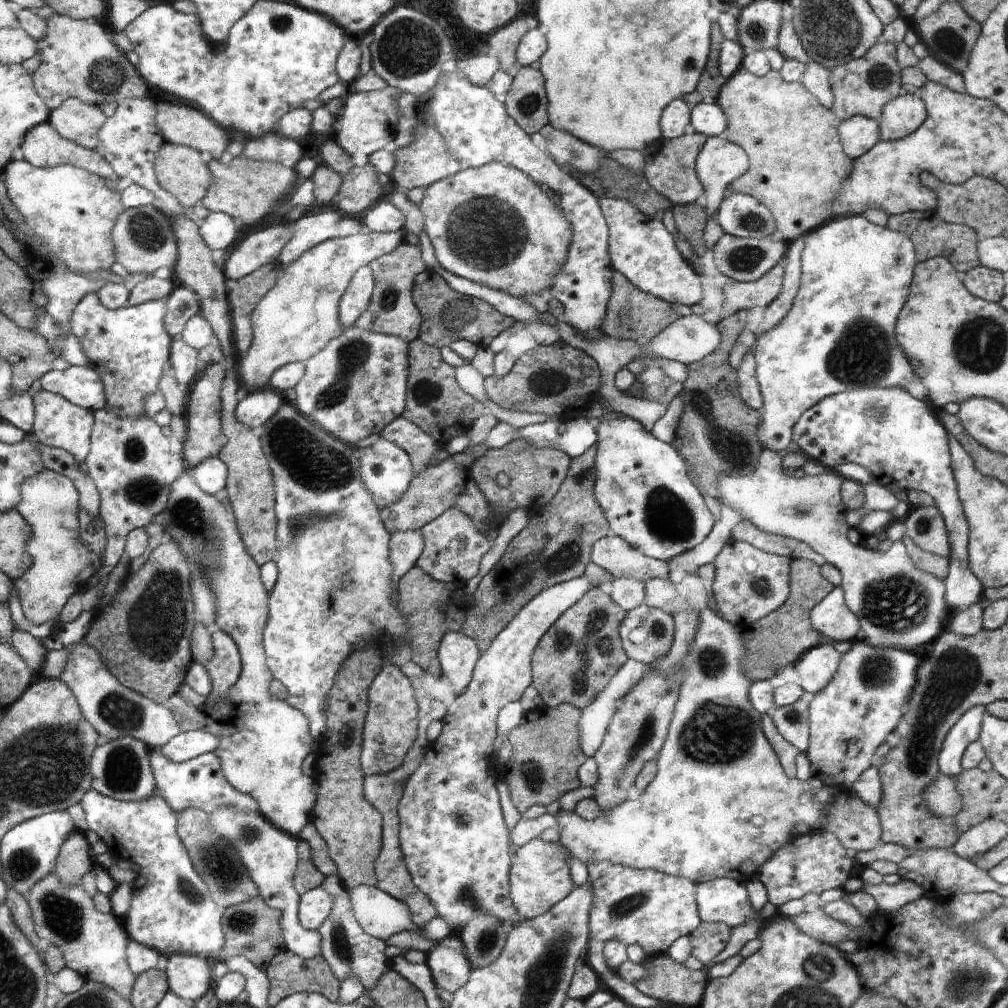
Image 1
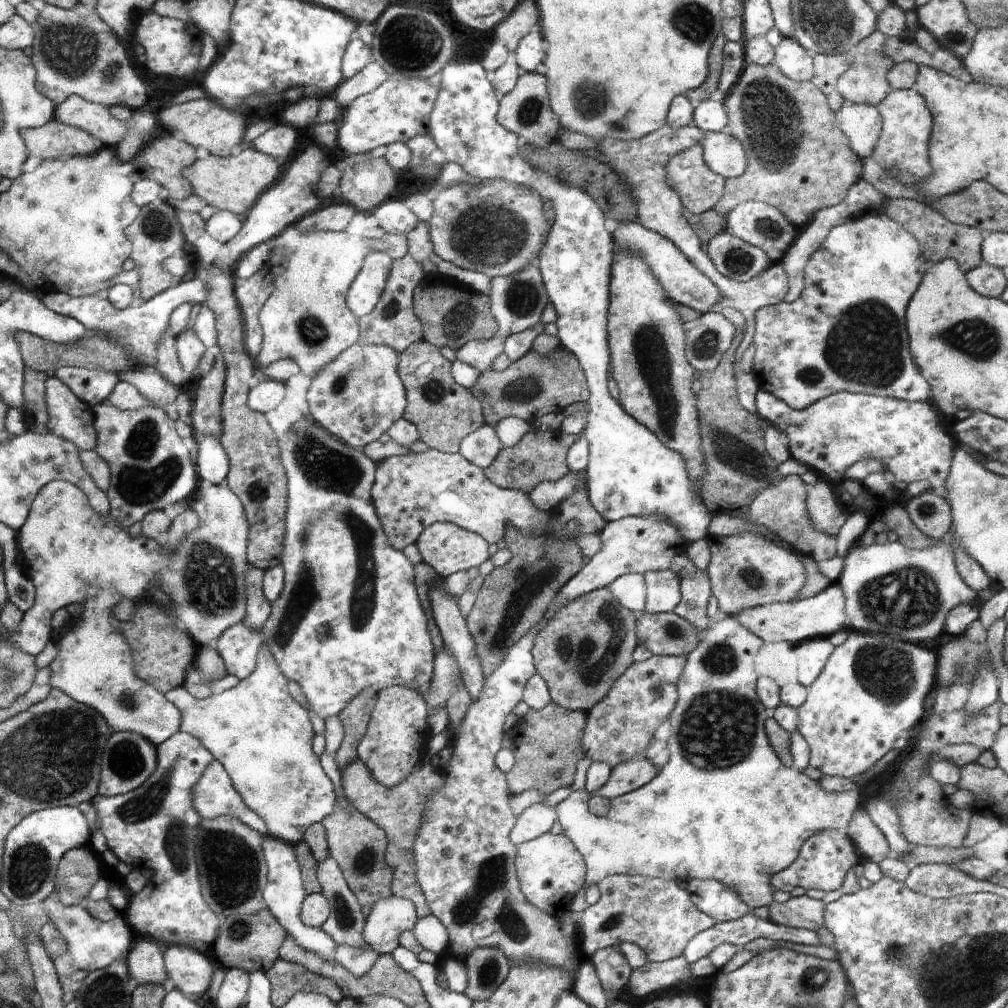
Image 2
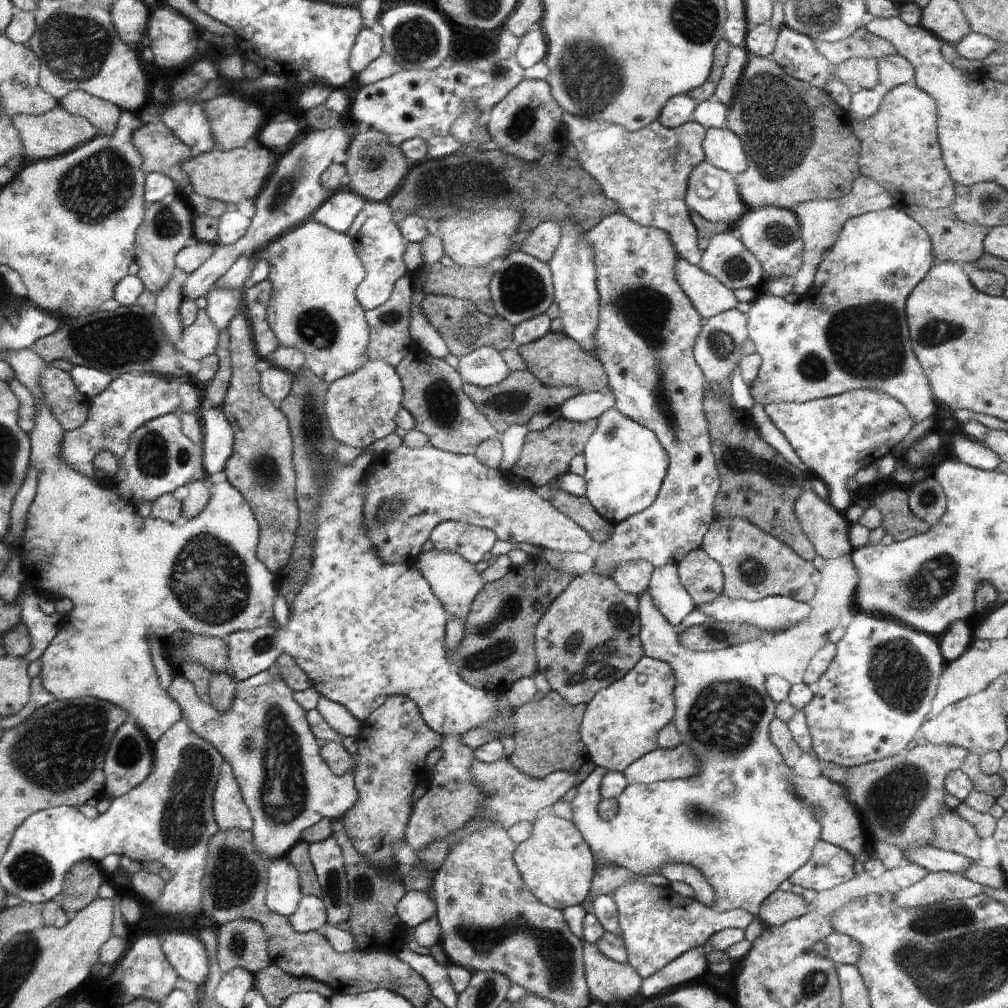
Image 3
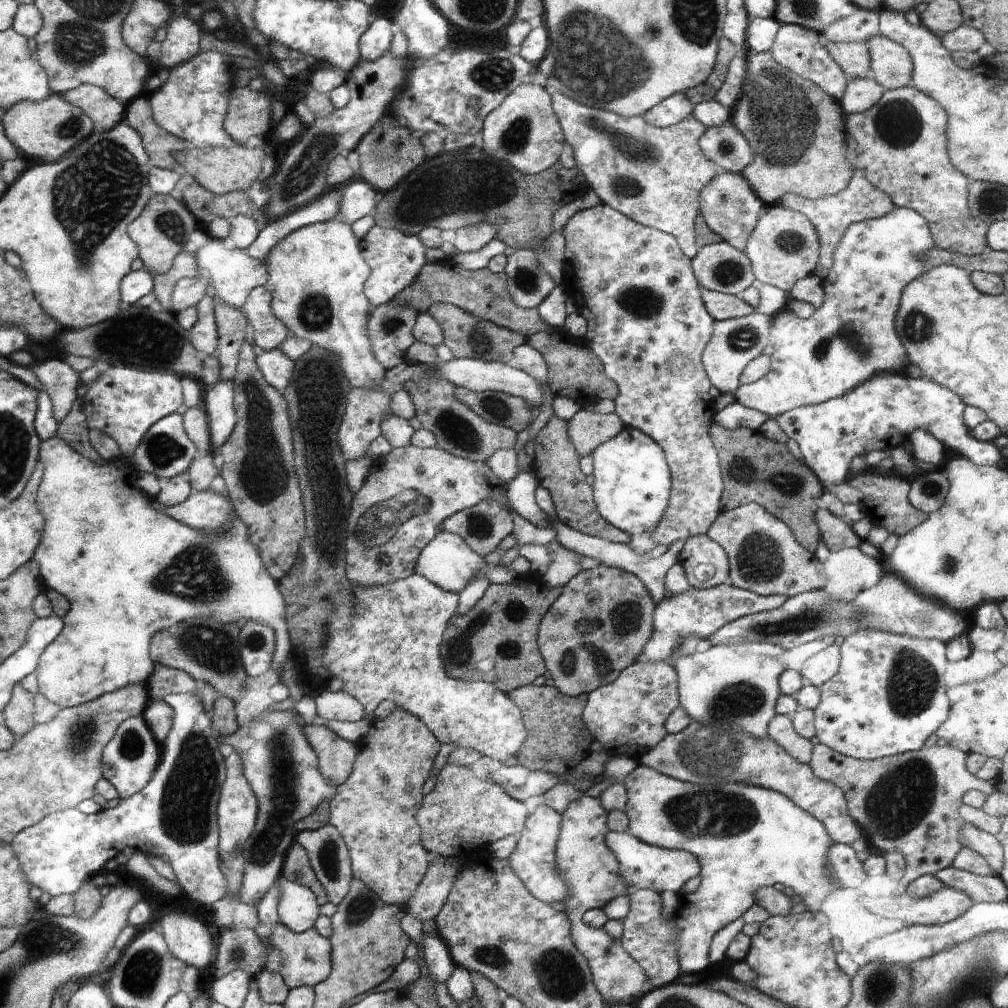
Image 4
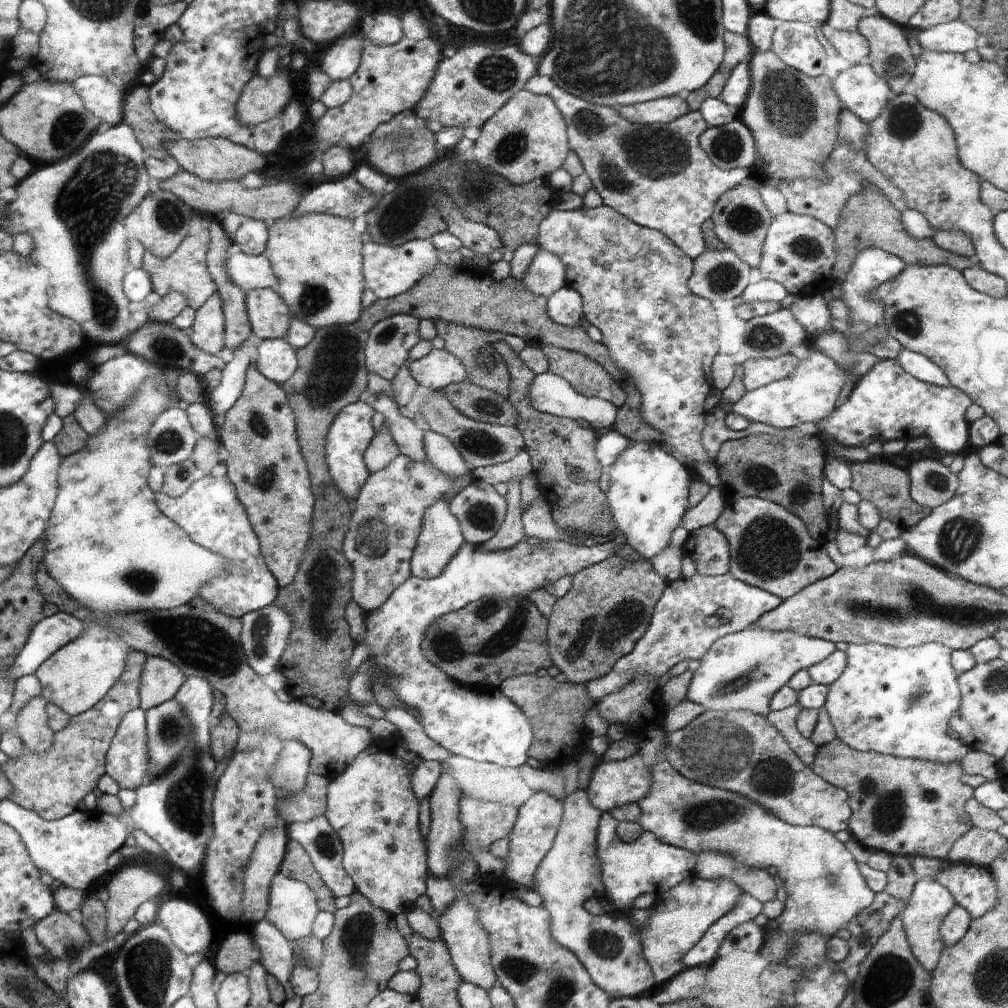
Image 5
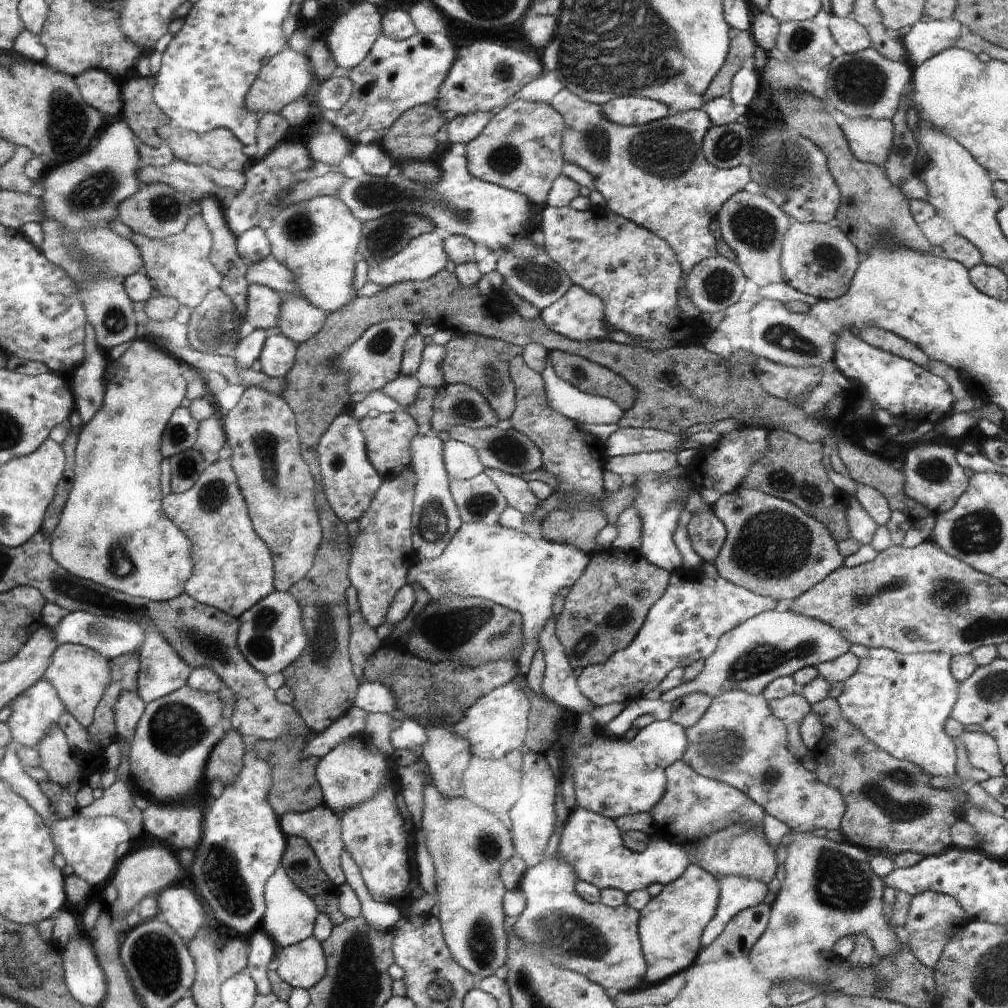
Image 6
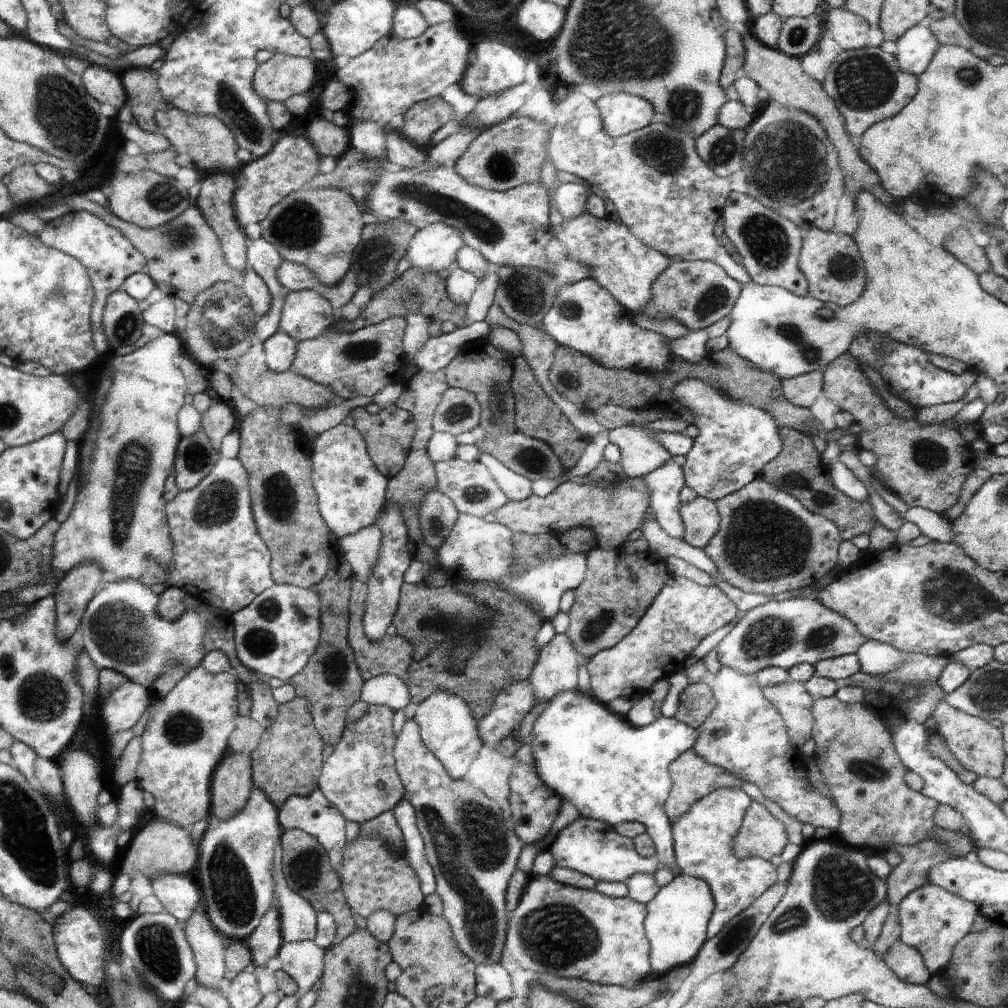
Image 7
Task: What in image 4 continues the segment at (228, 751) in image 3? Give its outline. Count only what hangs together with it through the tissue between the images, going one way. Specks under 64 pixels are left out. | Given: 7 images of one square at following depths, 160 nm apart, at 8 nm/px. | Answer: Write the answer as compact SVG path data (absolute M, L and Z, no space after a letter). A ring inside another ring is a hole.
M155 665L150 679L145 684L150 699L162 700L164 696L176 693L198 693L199 683L194 681L187 672L164 665ZM295 710L264 712L258 719L253 720L248 732L238 730L229 737L221 737L241 756L243 773L258 799L257 821L250 838L243 846L243 877L237 892L237 899L247 905L257 906L282 876L283 863L286 862L286 848L294 842L294 827L298 826L299 820L311 815L320 803L329 802L338 788L332 785L331 781L327 781L319 771L318 754L315 749L310 748L310 740L303 733L296 715L298 713Z

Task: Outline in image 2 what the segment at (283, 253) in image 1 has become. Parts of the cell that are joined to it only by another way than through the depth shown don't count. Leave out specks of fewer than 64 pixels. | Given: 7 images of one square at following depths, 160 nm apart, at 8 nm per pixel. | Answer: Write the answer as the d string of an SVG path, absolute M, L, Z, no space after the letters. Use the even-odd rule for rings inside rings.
M350 203L332 204L303 216L294 225L301 231L345 231L355 212Z

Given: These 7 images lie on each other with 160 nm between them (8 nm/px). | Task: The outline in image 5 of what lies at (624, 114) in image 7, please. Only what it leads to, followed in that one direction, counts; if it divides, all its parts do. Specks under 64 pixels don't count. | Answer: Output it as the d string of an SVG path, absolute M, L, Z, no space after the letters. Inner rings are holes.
M683 95L664 97L634 106L620 106L620 116L628 122L640 124L668 124L689 112Z

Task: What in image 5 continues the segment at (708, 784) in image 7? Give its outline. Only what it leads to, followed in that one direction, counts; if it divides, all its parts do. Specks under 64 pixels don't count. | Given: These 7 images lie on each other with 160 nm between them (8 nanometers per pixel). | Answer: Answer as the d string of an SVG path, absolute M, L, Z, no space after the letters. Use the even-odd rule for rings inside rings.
M666 761L656 762L654 766L652 766L652 788L650 788L650 792L648 792L648 796L644 796L642 800L638 800L636 802L638 808L640 808L640 820L638 823L640 824L643 832L652 832L652 836L658 840L658 842L662 842L664 844L668 844L674 847L684 848L689 852L695 853L696 855L700 854L700 852L720 852L720 854L730 854L732 858L734 858L734 862L738 860L738 864L744 864L744 866L756 866L756 868L766 868L768 870L771 866L777 869L778 875L780 876L780 880L784 881L784 889L786 889L787 899L784 902L784 910L780 916L775 918L774 920L769 920L767 924L769 924L769 928L764 933L764 942L762 946L758 950L758 953L762 958L766 958L768 963L770 964L778 964L778 966L788 966L788 962L792 960L792 958L796 958L796 954L798 954L798 948L800 948L800 940L808 940L808 936L820 936L820 940L824 940L824 946L826 946L826 942L830 940L830 938L834 938L836 934L842 929L846 929L850 932L851 937L847 940L847 944L849 945L849 956L846 959L846 964L848 966L855 966L860 964L866 958L866 955L870 952L866 952L866 954L856 954L856 918L876 918L876 932L878 930L882 930L880 932L880 936L890 928L890 923L886 920L886 896L888 898L894 898L894 896L890 896L888 892L886 892L886 886L884 886L884 890L882 892L874 892L868 887L868 884L864 882L864 878L860 876L860 870L858 870L858 864L856 864L856 860L854 856L845 848L845 844L839 842L836 839L836 836L832 834L832 832L827 832L822 828L816 826L797 826L788 824L788 822L783 822L780 818L776 818L776 816L772 816L768 812L764 811L762 806L756 804L756 802L752 802L750 798L746 798L746 796L741 796L736 792L728 792L728 790L720 790L720 788L710 788L710 786L704 786L704 784L700 784L698 782L692 782L686 778L686 776L682 776L682 774L678 774L670 764Z

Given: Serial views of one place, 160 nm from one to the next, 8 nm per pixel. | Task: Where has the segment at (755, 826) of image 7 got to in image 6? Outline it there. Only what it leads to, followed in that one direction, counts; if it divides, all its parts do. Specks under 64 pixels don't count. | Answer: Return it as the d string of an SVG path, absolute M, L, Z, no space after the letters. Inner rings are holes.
M744 824L715 832L706 838L696 852L691 855L691 862L710 873L716 880L720 876L742 876L748 880L762 880L770 884L777 873L778 862L774 848L768 846L763 830L750 828Z

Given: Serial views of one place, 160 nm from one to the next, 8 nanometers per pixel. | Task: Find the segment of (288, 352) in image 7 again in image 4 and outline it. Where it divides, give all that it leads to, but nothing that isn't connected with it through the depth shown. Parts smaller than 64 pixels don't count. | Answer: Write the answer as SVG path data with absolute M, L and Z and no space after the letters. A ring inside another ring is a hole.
M280 348L263 351L258 361L268 384L282 393L292 378L295 362Z

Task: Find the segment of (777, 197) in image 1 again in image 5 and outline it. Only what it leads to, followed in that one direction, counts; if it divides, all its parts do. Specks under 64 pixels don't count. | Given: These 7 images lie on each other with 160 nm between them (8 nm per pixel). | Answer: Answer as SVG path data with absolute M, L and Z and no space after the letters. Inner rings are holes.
M753 51L749 62L751 86L748 90L746 103L741 109L739 119L750 130L756 146L758 163L753 171L761 176L765 171L765 178L780 182L780 180L796 180L796 178L820 178L826 180L826 158L832 154L839 142L838 118L842 110L841 102L834 92L832 82L828 76L810 77L794 68L786 66L772 52Z

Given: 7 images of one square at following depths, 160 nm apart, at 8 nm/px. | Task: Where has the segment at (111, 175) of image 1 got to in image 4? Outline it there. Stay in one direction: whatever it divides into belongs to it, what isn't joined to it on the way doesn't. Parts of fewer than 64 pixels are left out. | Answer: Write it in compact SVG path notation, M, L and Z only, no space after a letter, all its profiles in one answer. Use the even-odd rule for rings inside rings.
M52 93L38 102L27 100L14 103L1 119L4 132L16 150L23 150L26 156L45 163L56 162L92 134L91 117L62 93Z

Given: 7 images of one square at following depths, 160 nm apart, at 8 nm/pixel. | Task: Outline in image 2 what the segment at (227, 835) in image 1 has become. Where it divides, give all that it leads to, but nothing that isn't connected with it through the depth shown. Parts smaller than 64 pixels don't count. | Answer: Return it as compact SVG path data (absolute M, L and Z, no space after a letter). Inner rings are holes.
M268 834L261 835L261 837L263 838L262 848L264 860L267 866L267 883L264 887L262 896L264 902L267 904L267 908L276 917L276 920L283 925L288 932L288 935L292 935L302 948L314 951L316 954L323 956L325 959L334 962L333 956L335 955L336 948L335 940L332 940L332 937L328 936L328 933L325 933L321 927L309 927L303 923L302 906L304 900L307 898L307 892L306 888L304 888L302 868L300 868L299 862L296 862L298 857L296 856L295 850L292 850L286 841L275 839L274 837L270 837Z

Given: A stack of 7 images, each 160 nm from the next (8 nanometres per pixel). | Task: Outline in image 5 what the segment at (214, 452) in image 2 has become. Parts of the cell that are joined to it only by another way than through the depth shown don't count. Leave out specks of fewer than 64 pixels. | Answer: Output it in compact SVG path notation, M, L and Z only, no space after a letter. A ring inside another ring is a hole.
M244 342L233 352L234 358L221 371L220 384L210 392L208 405L213 416L226 413L236 403L245 386L245 377L252 360L250 344Z

